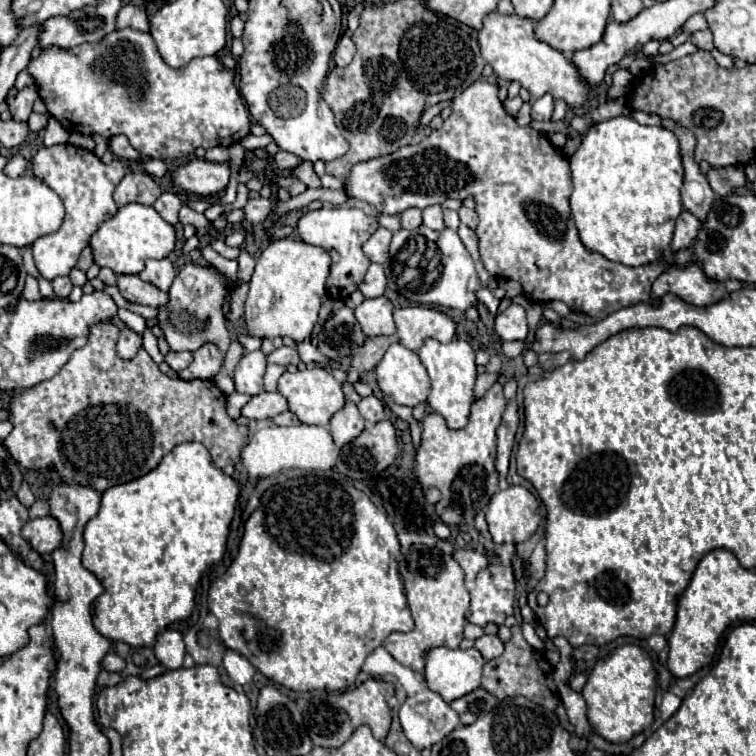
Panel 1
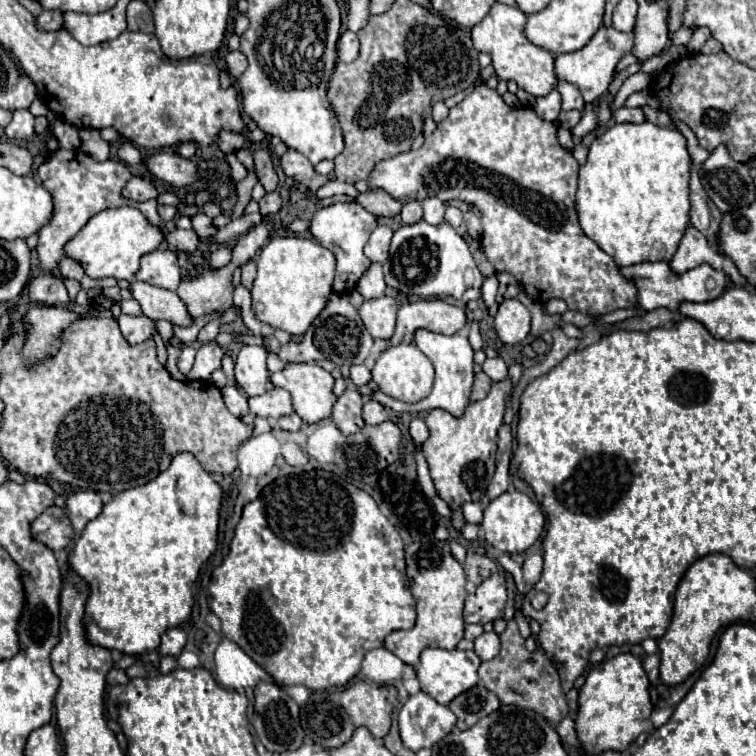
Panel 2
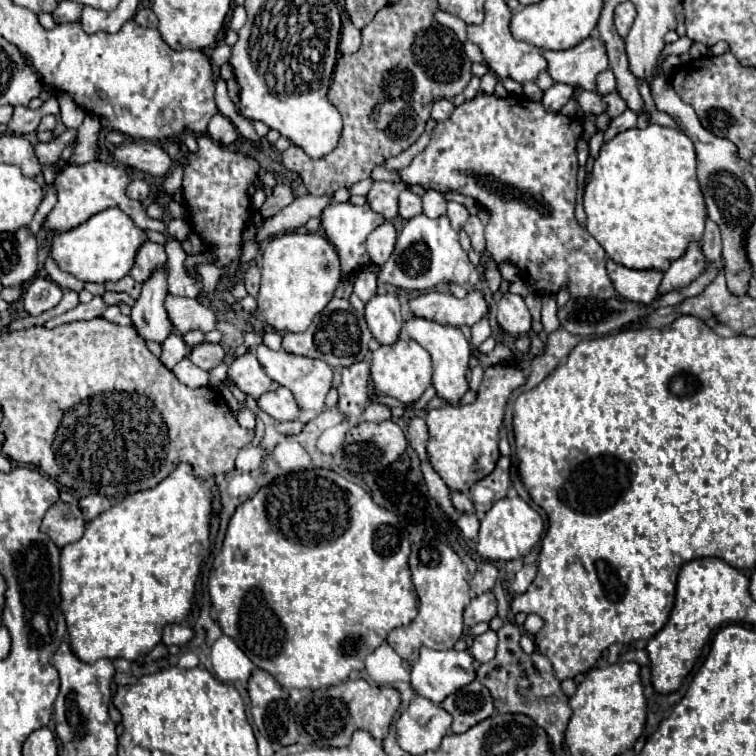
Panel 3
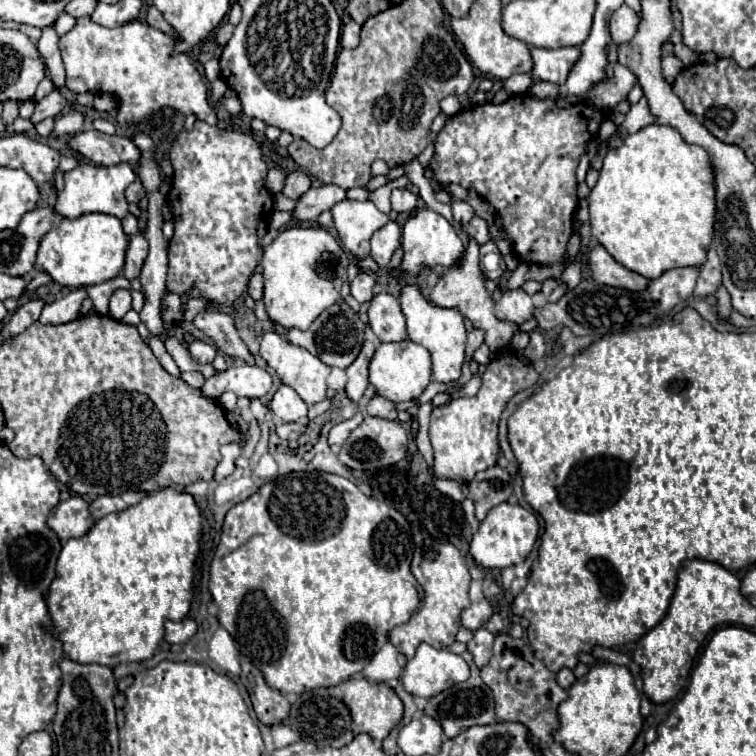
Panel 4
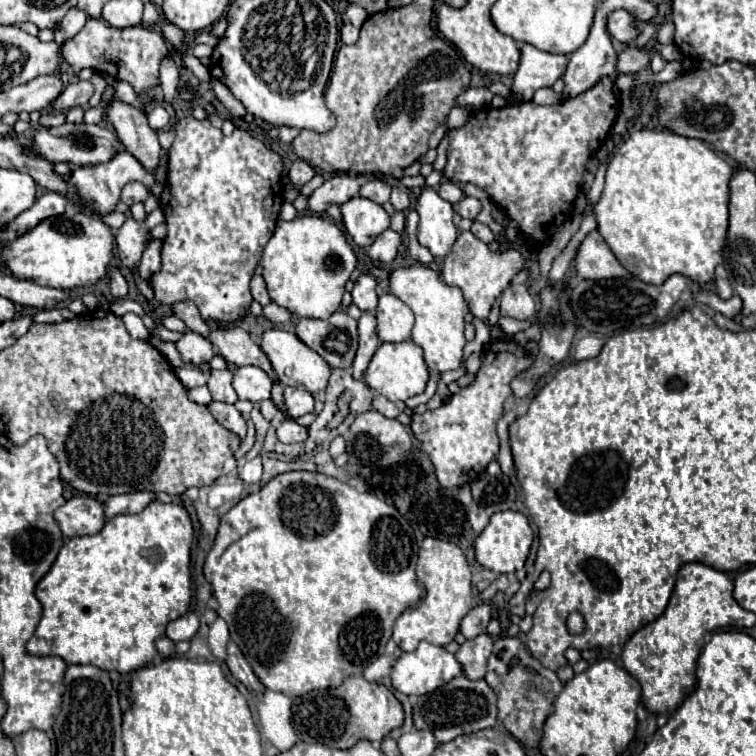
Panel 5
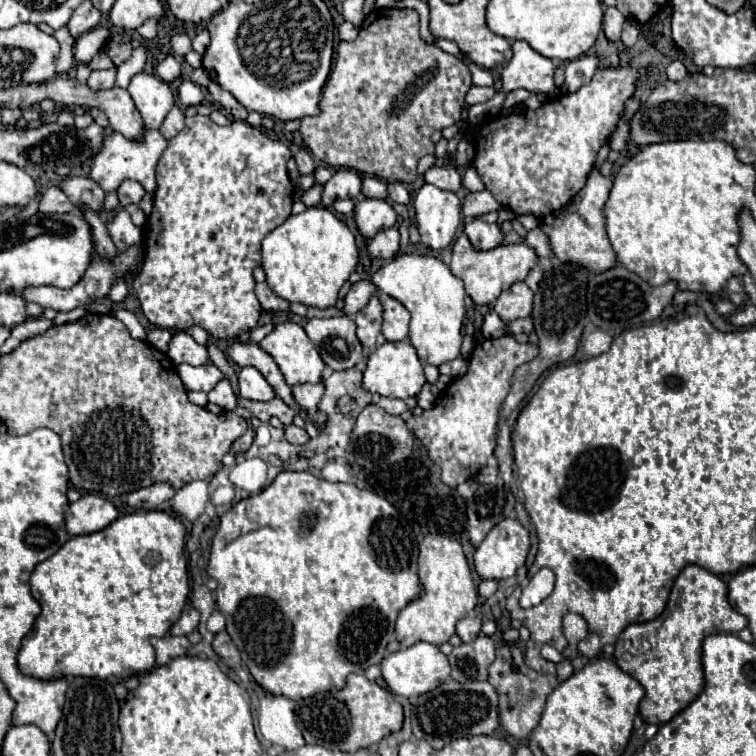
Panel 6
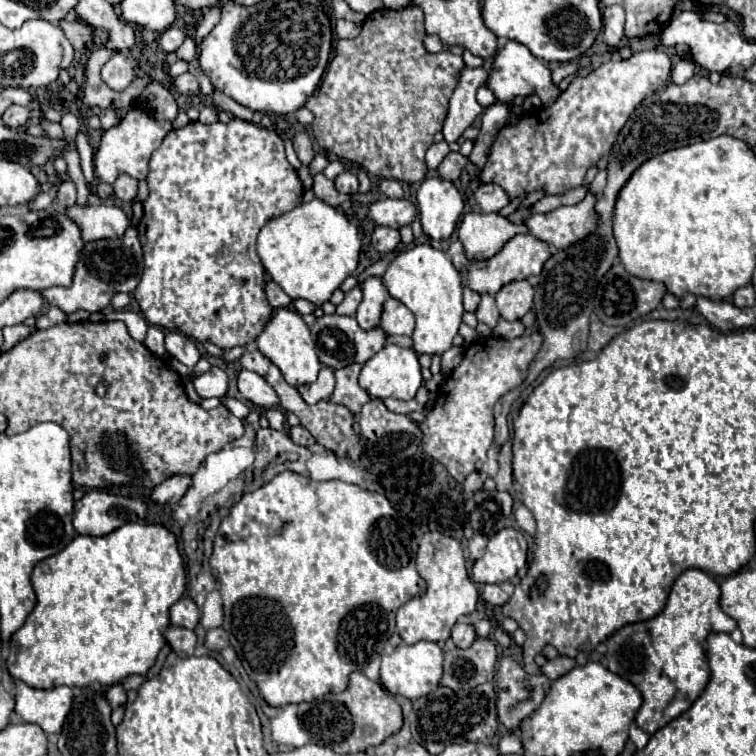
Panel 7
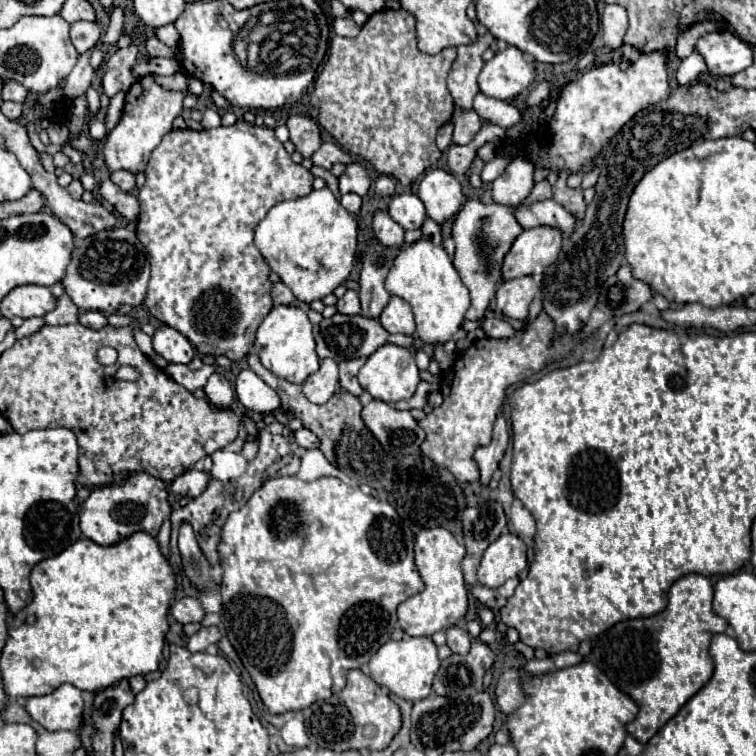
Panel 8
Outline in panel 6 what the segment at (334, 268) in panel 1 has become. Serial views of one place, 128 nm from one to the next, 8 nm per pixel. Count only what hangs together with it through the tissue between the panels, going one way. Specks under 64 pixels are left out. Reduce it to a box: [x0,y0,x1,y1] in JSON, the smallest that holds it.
[354,198,396,240]

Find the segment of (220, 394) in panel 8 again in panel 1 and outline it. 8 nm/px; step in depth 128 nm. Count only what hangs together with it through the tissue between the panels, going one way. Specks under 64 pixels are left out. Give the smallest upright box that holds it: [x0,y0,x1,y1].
[165,352,192,372]

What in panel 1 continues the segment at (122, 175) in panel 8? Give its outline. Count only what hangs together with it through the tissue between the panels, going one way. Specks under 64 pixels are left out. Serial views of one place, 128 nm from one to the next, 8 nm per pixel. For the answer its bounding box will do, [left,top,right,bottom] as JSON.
[114,172,162,206]

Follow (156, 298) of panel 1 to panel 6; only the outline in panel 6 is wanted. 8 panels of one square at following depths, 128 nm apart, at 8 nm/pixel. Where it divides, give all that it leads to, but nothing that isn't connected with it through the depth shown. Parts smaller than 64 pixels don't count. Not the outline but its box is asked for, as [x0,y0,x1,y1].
[226,342,298,408]

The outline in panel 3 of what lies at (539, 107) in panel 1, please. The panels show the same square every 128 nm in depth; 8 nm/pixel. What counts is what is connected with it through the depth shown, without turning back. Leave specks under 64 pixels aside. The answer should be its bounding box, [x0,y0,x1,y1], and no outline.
[542,84,572,112]

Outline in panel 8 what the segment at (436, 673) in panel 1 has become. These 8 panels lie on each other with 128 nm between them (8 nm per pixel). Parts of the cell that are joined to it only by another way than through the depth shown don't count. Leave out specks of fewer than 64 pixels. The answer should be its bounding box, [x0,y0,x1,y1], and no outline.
[370,636,440,702]

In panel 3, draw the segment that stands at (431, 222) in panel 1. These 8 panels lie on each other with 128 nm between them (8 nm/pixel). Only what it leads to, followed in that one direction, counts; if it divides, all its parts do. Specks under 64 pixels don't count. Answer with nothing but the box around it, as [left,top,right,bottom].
[422,190,446,218]

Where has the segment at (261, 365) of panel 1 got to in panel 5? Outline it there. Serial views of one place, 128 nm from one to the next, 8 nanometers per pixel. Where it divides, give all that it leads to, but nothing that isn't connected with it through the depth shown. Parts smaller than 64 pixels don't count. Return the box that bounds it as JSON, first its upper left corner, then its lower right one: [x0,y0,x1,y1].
[188,366,272,404]

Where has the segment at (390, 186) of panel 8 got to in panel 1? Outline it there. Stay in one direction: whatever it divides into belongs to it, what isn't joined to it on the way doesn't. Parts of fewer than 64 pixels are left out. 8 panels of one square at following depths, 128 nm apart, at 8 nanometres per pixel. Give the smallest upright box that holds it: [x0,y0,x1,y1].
[402,208,422,230]

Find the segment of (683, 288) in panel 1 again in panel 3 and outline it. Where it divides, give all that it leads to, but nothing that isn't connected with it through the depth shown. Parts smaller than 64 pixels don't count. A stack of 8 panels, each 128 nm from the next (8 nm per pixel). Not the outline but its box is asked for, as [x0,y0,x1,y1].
[606,260,664,304]

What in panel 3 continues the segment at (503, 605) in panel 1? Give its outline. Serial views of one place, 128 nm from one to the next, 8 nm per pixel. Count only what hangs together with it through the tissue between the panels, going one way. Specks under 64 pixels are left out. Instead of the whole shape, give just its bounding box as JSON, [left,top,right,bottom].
[464,590,498,628]

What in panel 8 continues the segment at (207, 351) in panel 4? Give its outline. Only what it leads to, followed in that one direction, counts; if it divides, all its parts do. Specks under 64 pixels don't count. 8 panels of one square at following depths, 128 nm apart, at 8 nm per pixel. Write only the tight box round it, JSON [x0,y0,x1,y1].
[154,326,194,364]

